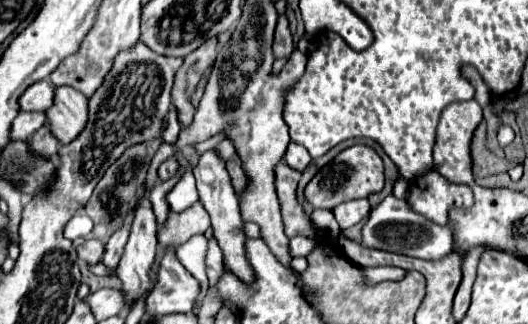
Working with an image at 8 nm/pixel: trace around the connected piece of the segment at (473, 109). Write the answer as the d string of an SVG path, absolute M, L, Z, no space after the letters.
M472 99L464 103L452 103L442 111L440 123L438 123L438 137L434 145L434 169L442 177L450 182L463 182L463 177L474 177L472 175L472 155L470 155L470 143L476 127L482 121L482 107Z

